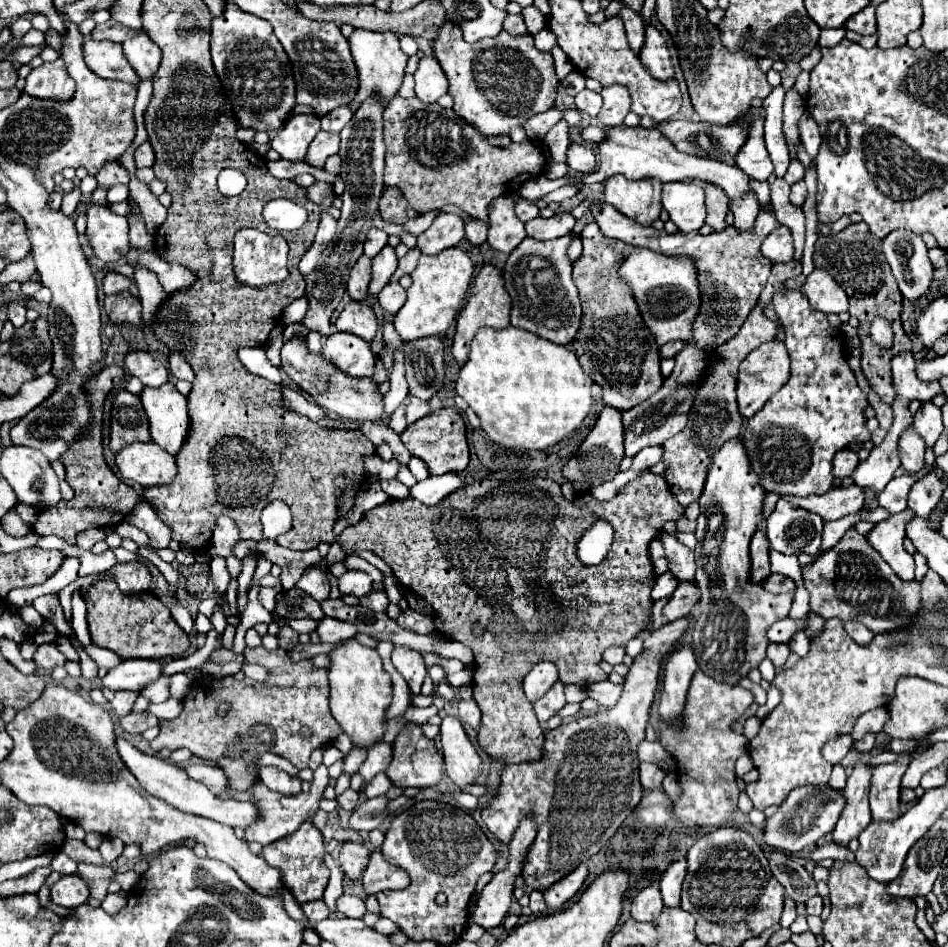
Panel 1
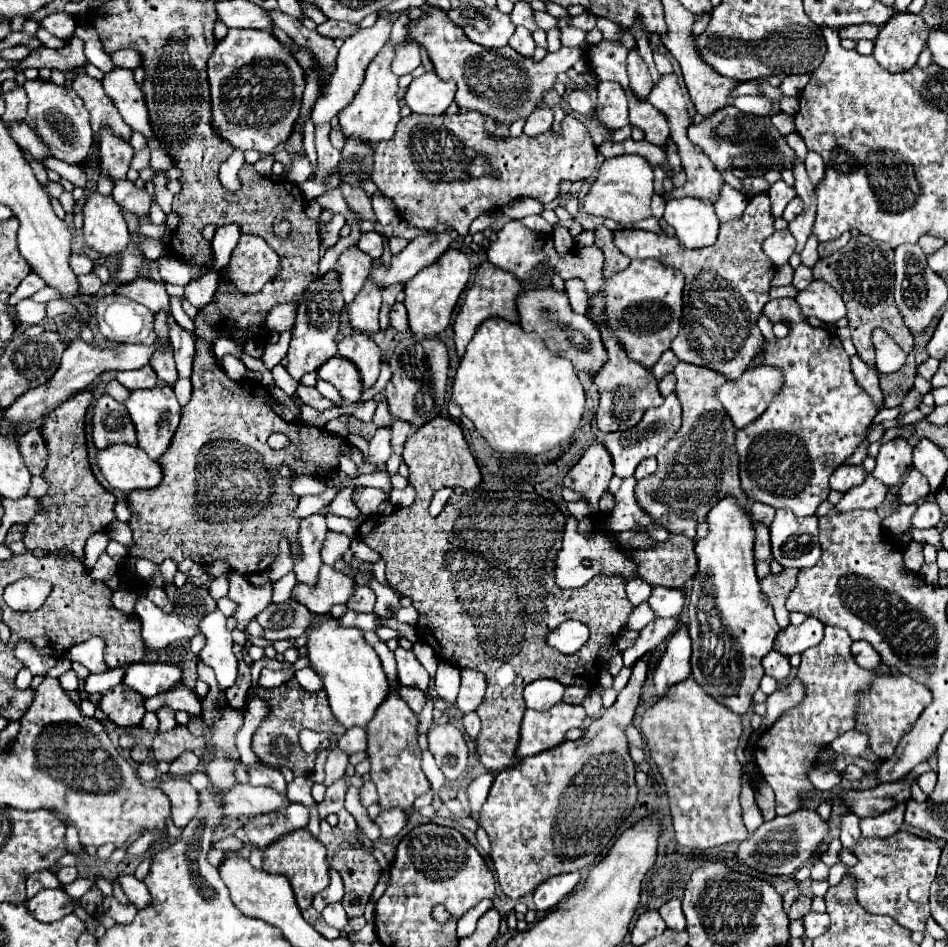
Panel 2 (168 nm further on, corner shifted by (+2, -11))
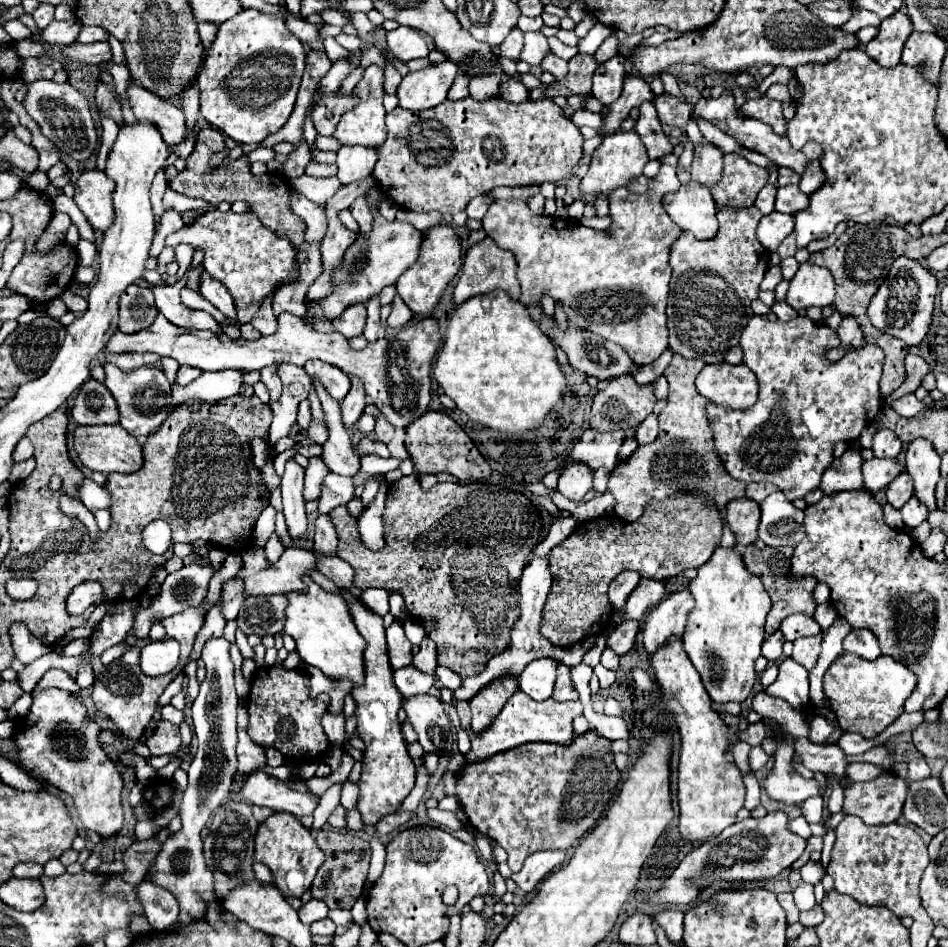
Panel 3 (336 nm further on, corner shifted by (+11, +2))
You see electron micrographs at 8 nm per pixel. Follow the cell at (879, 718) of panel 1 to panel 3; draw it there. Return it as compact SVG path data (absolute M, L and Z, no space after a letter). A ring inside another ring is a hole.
M816 715L810 721L810 735L808 735L808 739L812 743L824 743L834 731L836 731L836 725L834 723L828 723L824 717Z

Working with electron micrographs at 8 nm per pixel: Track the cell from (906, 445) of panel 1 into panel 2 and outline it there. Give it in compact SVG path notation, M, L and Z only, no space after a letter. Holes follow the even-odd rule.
M911 468L903 486L899 488L901 504L917 504L927 494L929 494L929 484L925 482L925 478L921 478L921 474L917 474L917 470Z

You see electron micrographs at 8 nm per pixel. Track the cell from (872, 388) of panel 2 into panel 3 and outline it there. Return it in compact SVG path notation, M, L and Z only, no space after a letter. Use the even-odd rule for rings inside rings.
M844 317L836 333L838 333L840 341L842 341L842 349L844 351L856 351L856 349L864 347L862 331L858 329L858 323L854 319L850 321L850 317Z

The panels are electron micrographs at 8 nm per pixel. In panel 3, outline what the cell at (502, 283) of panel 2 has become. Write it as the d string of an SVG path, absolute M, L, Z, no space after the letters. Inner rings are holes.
M486 237L484 241L472 245L466 253L466 259L464 259L464 265L462 265L462 271L460 271L460 279L454 287L454 305L458 307L464 301L468 301L470 297L484 295L484 293L490 293L490 291L496 291L496 289L506 291L512 301L520 299L520 283L516 279L514 255L510 251L500 249L498 245L494 245L494 241L490 237Z

